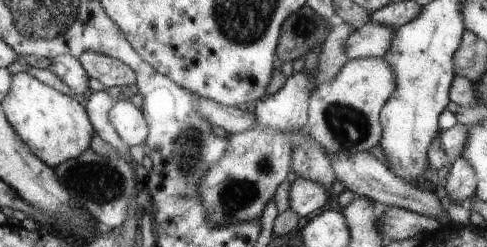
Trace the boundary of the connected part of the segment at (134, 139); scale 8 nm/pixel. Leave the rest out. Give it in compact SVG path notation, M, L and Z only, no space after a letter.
M130 99L118 101L110 109L109 119L129 147L145 143L149 128L144 113Z

